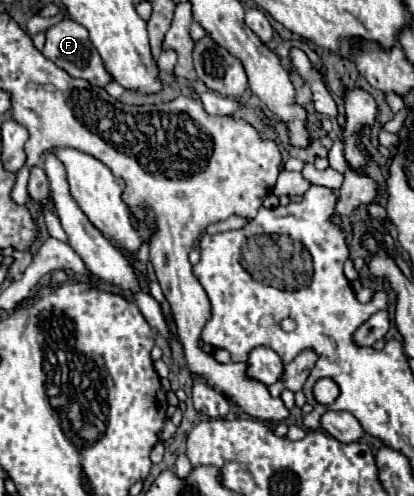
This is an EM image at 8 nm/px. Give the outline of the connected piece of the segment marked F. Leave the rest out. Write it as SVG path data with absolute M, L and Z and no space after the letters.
M63 19L61 23L47 29L47 41L45 41L45 47L43 47L43 55L47 59L51 59L57 67L65 69L71 77L87 79L95 87L105 87L111 81L111 75L105 71L97 49L89 41L89 31L83 25L75 23L73 19Z

